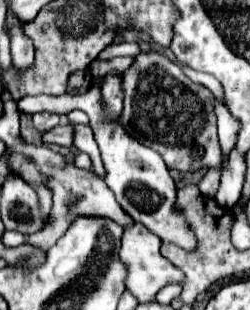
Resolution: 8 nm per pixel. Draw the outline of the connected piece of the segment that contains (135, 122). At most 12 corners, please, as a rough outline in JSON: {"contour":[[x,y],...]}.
{"contour":[[164,53],[124,73],[126,131],[170,169],[220,165],[214,95]]}

